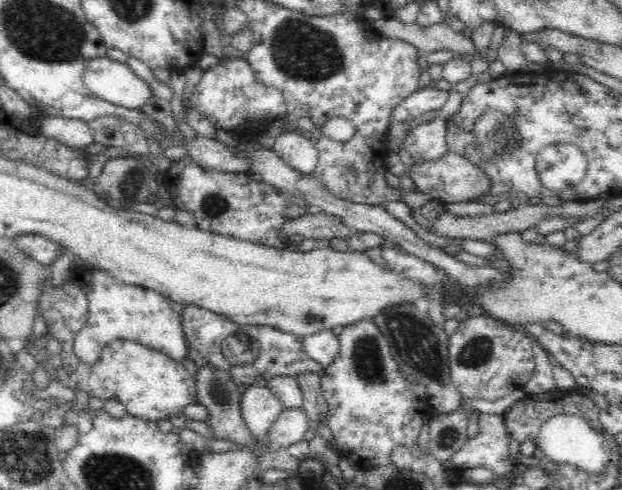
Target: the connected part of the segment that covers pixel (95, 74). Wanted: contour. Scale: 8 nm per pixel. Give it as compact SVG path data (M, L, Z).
M108 56L90 59L82 73L82 81L94 96L128 109L138 109L152 97L150 87L130 70L127 63L114 61Z

